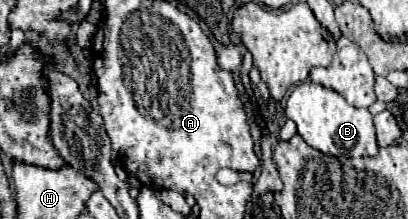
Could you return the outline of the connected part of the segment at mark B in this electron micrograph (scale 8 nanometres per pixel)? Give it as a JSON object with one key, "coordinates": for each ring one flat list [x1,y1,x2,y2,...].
{"coordinates":[[303,82,297,84,287,100,287,118,291,118,297,124,297,132,301,138,335,158,343,156,375,156,379,152,377,140,375,140,375,126,373,126,373,116,367,108,355,108,345,102,341,94,335,90,329,90,321,84,313,82]]}

